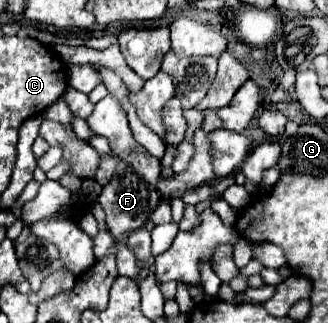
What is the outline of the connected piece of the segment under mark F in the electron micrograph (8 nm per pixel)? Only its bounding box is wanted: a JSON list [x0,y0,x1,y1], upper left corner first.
[86,95,160,239]

